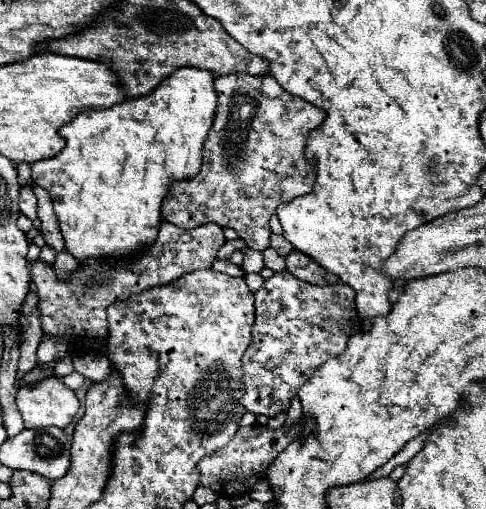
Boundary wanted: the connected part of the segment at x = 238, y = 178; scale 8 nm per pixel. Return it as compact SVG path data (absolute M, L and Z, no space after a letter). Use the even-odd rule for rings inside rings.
M247 73L225 75L217 77L213 87L217 91L217 111L207 141L203 143L203 167L199 175L195 175L193 179L173 183L161 207L161 215L165 221L183 229L193 229L205 223L231 227L237 231L239 239L243 239L247 247L265 251L269 247L271 235L269 219L277 211L277 207L293 201L299 195L311 193L315 173L313 163L305 159L305 145L309 133L317 129L325 119L325 111L307 103L301 97L287 93L271 75L265 77L253 77Z

